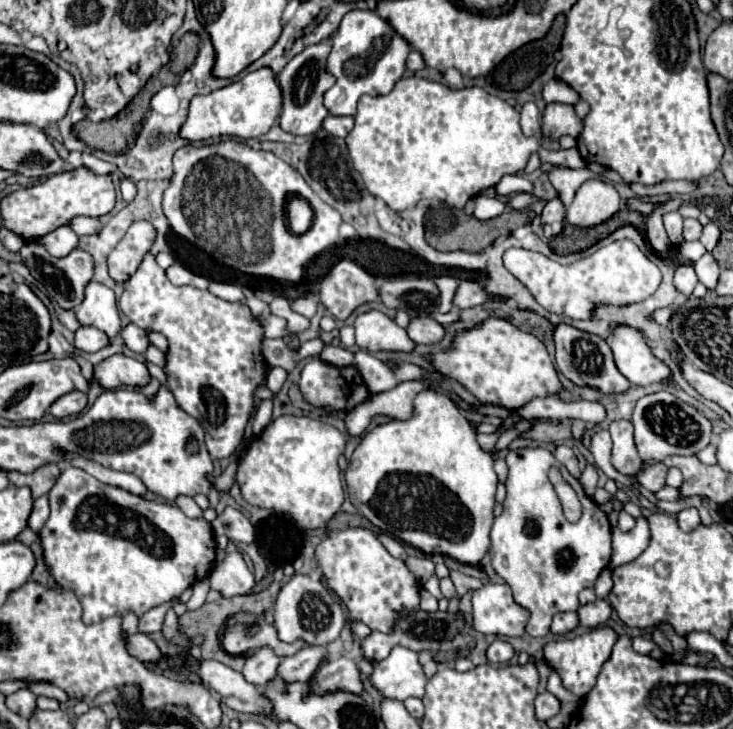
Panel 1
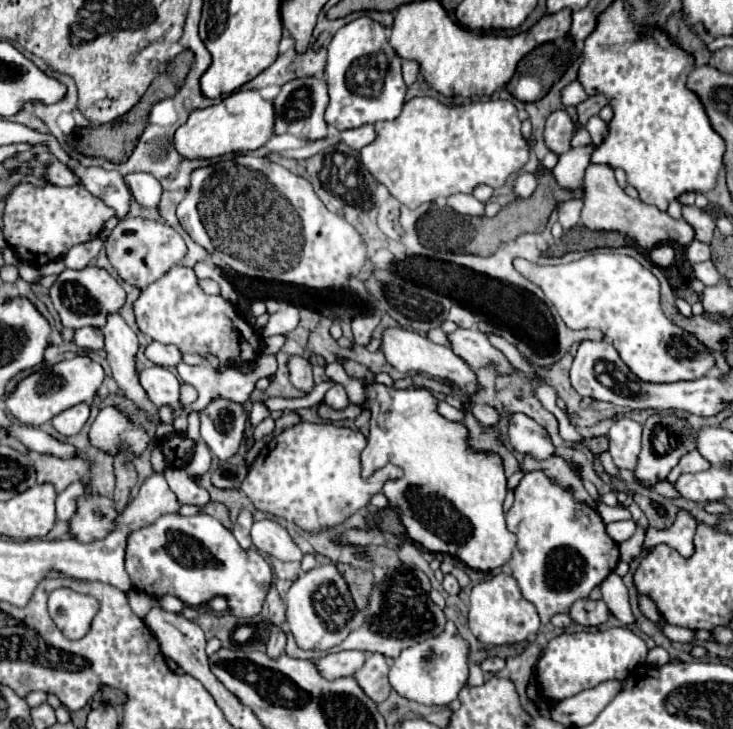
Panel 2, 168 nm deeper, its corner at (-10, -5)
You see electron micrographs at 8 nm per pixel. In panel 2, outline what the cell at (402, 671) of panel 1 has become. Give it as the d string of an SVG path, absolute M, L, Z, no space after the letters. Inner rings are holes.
M447 620L439 636L429 636L425 642L419 642L411 648L405 648L393 662L389 672L389 682L393 690L401 696L415 700L425 706L447 706L451 704L469 678L469 642L459 636L455 624Z

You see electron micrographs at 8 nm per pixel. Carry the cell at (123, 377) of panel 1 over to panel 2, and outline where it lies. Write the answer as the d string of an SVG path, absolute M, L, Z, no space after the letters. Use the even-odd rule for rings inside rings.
M163 366L145 368L139 374L141 374L141 386L147 390L153 404L171 406L173 416L179 418L183 412L181 394L179 394L179 388L181 388L179 378L169 368L163 368Z

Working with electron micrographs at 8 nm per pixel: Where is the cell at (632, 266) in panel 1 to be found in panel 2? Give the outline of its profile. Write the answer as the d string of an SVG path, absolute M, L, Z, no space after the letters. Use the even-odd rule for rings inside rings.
M601 252L559 266L533 266L519 258L515 268L541 286L569 328L601 330L631 372L645 382L697 380L715 366L715 354L695 334L675 326L663 314L659 306L659 280L653 272L629 256Z

